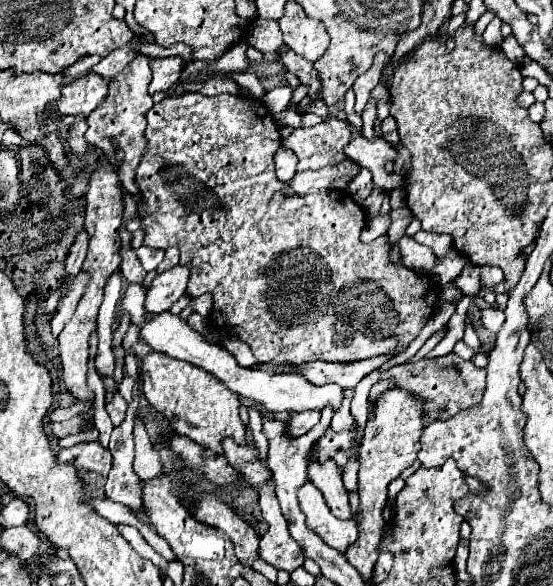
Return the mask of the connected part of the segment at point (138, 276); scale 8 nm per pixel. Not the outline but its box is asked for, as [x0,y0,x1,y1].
[121,229,145,283]

